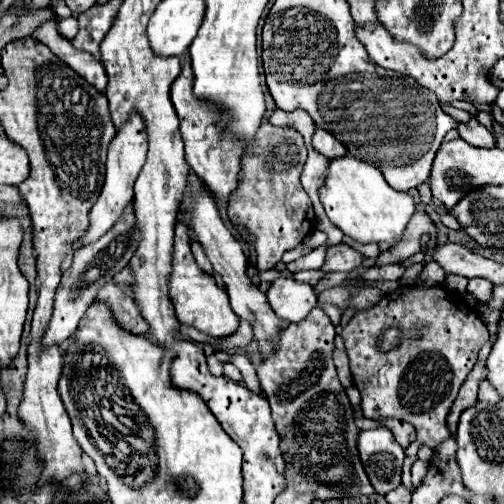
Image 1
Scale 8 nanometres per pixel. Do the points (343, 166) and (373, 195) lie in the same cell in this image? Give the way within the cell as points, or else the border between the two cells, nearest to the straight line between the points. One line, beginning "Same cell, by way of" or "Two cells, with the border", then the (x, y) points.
Same cell, by way of (353, 184)

